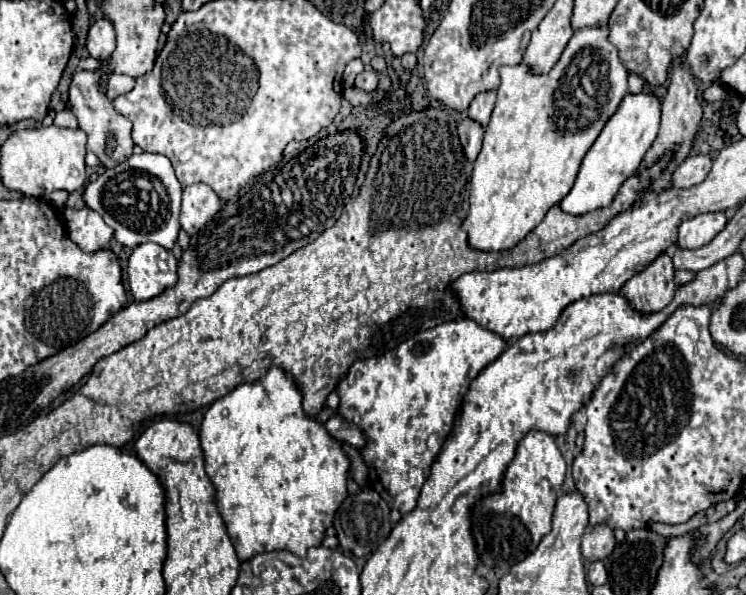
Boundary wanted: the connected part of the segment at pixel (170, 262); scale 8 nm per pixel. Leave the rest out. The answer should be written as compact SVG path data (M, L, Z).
M156 243L138 245L128 261L130 291L136 301L146 301L176 285L176 257Z

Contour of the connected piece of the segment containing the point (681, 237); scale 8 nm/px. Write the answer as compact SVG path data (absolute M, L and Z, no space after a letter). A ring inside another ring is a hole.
M704 213L696 215L678 227L678 241L676 245L682 249L698 249L708 245L726 225L724 213Z

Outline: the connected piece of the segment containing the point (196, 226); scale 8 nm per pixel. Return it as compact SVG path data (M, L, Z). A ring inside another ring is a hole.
M194 183L184 187L180 227L188 235L198 233L218 211L220 211L220 197L206 183Z

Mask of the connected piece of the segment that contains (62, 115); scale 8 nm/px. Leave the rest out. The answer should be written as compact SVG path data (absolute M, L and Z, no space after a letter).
M60 111L60 113L56 113L56 117L54 117L54 125L76 129L76 127L78 127L78 121L76 121L76 117L72 115L72 111Z

